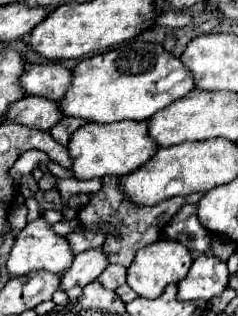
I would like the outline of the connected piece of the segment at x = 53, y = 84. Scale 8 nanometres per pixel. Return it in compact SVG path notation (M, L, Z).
M34 64L20 78L28 96L44 96L50 100L60 100L72 84L72 70L60 64Z

